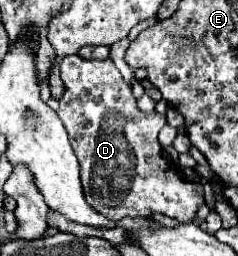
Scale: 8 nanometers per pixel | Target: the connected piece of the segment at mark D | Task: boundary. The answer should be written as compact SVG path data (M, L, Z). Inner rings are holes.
M77 54L65 56L61 60L61 80L65 84L65 94L59 100L57 114L65 124L69 132L69 142L75 150L75 156L79 158L81 182L87 202L109 218L151 216L151 212L161 212L175 220L193 220L195 212L205 204L205 198L203 192L197 192L195 186L183 180L177 168L161 156L157 134L163 124L167 124L167 118L163 114L147 114L137 108L131 86L123 82L113 60L85 60Z

